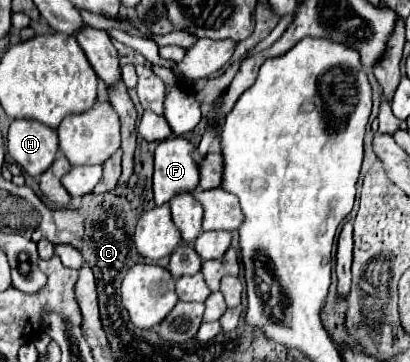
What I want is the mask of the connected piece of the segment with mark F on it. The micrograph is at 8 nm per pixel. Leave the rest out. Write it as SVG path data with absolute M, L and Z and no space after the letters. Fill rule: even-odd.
M168 138L158 144L154 156L154 202L162 206L170 198L198 188L198 162L190 156L192 144L184 138Z

